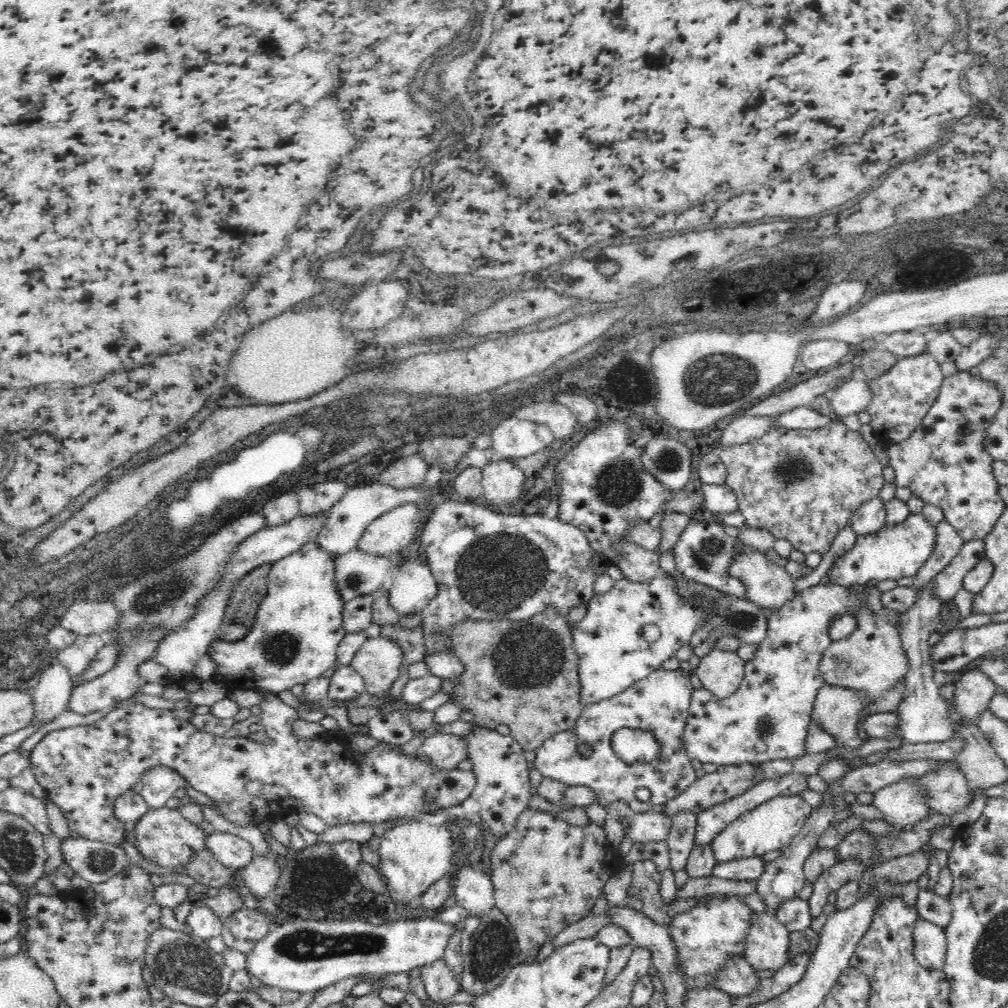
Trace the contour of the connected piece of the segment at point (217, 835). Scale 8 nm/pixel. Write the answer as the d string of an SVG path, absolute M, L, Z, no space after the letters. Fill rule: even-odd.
M215 830L207 835L207 848L212 851L220 868L242 870L254 858L253 847L243 838Z

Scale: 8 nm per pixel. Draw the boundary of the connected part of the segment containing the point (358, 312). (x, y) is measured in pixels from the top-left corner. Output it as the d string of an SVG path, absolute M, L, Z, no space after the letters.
M388 278L379 283L362 287L362 292L354 296L342 316L342 325L350 330L370 330L380 328L396 320L406 306L408 290L398 280Z

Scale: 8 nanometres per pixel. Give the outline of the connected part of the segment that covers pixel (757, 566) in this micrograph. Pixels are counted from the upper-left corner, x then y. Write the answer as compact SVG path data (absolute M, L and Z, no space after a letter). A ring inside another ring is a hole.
M744 546L742 551L733 556L729 573L733 577L739 578L746 587L745 598L760 608L778 610L798 594L794 591L795 579L788 574L788 571L783 566L771 561L767 557L767 553L762 553L750 546Z

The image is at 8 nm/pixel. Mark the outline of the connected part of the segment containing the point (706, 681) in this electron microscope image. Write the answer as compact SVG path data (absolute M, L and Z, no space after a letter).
M712 649L694 669L701 684L716 698L723 699L738 690L745 675L745 661L736 651Z

